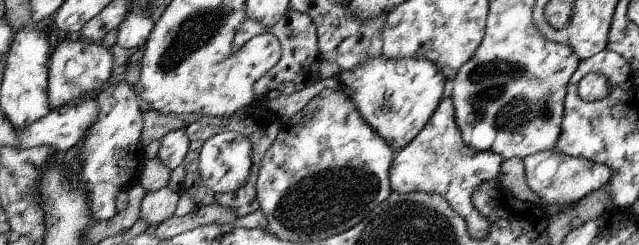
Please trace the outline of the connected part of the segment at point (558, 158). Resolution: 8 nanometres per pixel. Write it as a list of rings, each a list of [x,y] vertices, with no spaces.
[[[542,151],[523,159],[525,181],[542,205],[569,206],[601,189],[611,179],[611,170],[605,164],[580,157],[571,157],[554,151]]]

